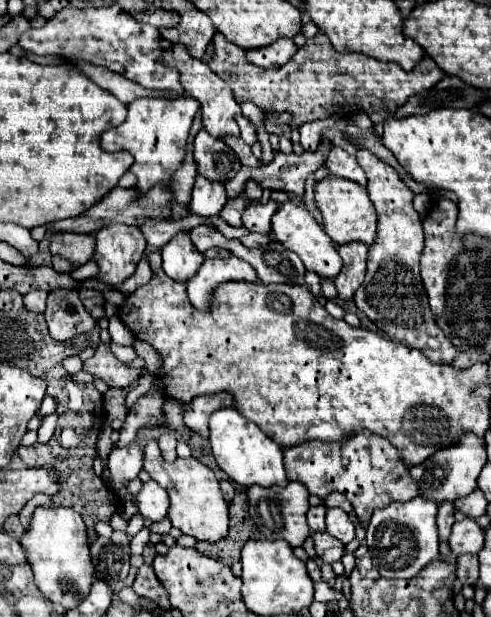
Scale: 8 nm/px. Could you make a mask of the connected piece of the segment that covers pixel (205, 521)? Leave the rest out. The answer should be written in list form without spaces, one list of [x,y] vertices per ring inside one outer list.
[[[135,437],[135,443],[143,445],[145,461],[143,469],[149,473],[159,485],[163,485],[169,493],[171,507],[169,507],[169,519],[171,525],[177,527],[181,533],[195,537],[197,541],[221,541],[227,535],[229,527],[229,515],[227,515],[227,503],[219,491],[219,483],[209,467],[205,467],[201,461],[189,457],[189,459],[175,459],[173,463],[167,463],[159,455],[159,447],[155,439],[149,437]]]

